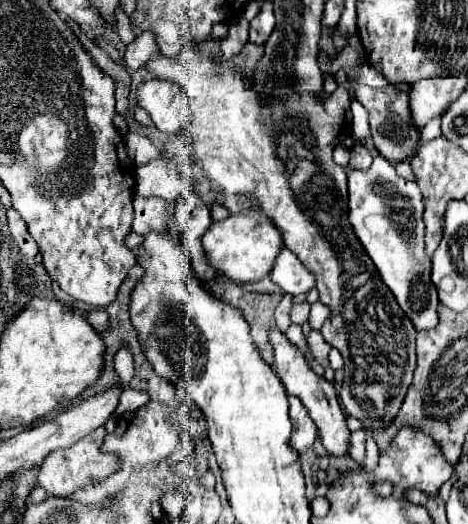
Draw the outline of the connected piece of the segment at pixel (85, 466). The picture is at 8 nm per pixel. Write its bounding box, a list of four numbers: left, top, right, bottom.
[38,427,116,497]

